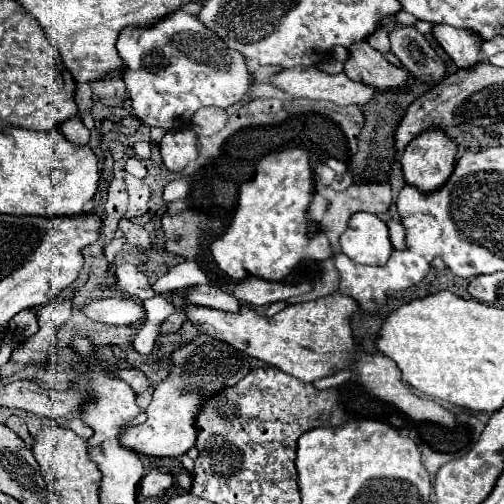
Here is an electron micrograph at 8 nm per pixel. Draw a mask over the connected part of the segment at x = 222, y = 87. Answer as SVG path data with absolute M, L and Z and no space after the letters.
M175 11L159 19L159 23L151 23L147 27L133 25L123 29L117 41L117 51L123 61L121 77L127 85L135 115L143 123L151 127L161 127L165 131L187 127L191 121L191 115L201 107L209 107L209 105L223 107L223 109L231 107L251 87L251 77L245 69L243 55L227 49L223 41L213 31L205 29L205 25L199 23L195 15L189 15L183 11Z

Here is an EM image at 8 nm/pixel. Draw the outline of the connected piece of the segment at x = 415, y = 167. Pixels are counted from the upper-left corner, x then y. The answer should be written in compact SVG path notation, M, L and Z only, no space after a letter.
M443 131L421 133L401 153L405 183L415 185L421 193L435 193L453 173L455 151L455 143Z

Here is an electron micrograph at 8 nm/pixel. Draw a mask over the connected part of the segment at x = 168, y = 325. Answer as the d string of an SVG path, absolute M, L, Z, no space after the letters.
M171 315L171 317L161 325L159 333L173 333L173 331L177 331L185 321L187 321L185 315Z

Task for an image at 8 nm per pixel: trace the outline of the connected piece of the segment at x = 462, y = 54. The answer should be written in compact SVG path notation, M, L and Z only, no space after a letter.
M435 25L431 33L459 67L469 67L479 61L479 47L483 41L477 35L451 25Z

